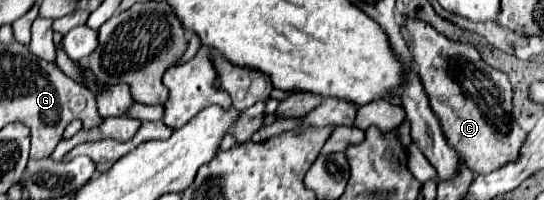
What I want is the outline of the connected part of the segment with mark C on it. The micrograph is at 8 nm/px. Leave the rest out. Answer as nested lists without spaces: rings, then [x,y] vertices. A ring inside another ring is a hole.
[[[407,19],[405,29],[413,35],[415,71],[429,97],[429,105],[439,119],[445,139],[461,161],[473,173],[491,173],[493,169],[515,161],[527,133],[511,119],[513,89],[509,77],[503,71],[489,67],[473,45],[451,41],[425,21]]]

